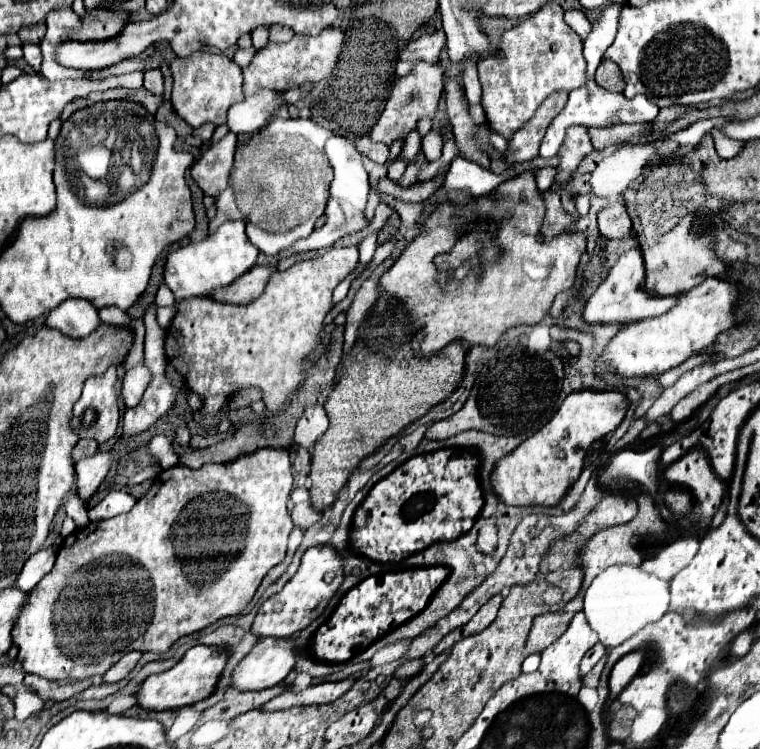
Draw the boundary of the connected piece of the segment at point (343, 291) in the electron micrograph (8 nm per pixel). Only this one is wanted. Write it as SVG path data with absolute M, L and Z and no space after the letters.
M353 269L353 273L351 273L351 275L347 275L347 279L343 279L343 281L335 287L335 293L333 293L333 301L335 301L335 303L339 303L341 299L345 299L345 297L347 297L347 291L349 291L351 281L355 279L355 273L357 273L357 269Z

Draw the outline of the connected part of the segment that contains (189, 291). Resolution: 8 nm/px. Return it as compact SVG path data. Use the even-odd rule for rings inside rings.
M225 221L213 235L199 243L189 243L169 253L165 263L165 283L175 293L175 299L183 297L209 297L215 289L231 285L237 277L255 267L259 257L259 249L249 241L245 233L245 223Z

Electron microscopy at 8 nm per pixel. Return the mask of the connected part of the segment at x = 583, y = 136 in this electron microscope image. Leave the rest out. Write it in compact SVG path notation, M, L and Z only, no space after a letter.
M583 125L571 127L565 135L565 141L563 141L561 149L559 149L559 167L557 167L555 181L565 183L573 175L577 165L591 151L593 151L593 145L591 145L591 139L587 135L587 127L583 127Z

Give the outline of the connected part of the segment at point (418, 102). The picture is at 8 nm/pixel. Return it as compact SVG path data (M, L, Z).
M419 61L419 65L415 65L415 69L413 69L409 75L401 77L401 79L395 83L395 87L393 87L389 99L387 99L385 111L381 113L379 121L375 123L375 127L373 127L371 133L369 133L371 141L375 141L375 143L385 143L387 147L391 147L393 141L397 141L397 139L405 141L407 135L409 135L413 129L417 129L419 119L423 119L423 117L433 119L433 117L435 117L437 103L439 103L439 99L441 99L441 91L443 91L443 69L439 67L439 63L435 63L435 65L425 65L425 63Z

